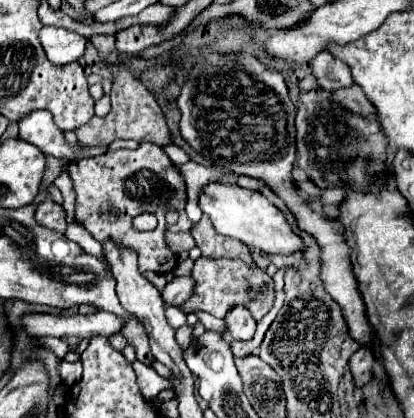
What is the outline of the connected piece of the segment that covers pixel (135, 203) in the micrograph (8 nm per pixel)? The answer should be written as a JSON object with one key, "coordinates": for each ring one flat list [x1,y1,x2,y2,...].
{"coordinates":[[142,142,138,144,138,148,128,150,128,148,120,148,116,152,106,152,102,156,94,156,94,158,84,158,84,160,76,160,70,162,68,166,70,178,74,180,74,192,76,192,76,220,92,234,94,240,98,242,114,242,118,246,124,246,128,250,134,250,138,254,138,270,140,272,156,272,156,274,166,274,176,266,176,256,172,252,148,252,148,232,138,232,132,228,132,218,142,214,142,212,158,212,162,210,164,214,168,210,176,210,180,214,180,220,174,226,166,226,164,218,158,218,158,228,162,228,160,232,154,234,164,234,164,230,168,228,170,232,190,232,192,230,192,222,186,216,186,182,184,176,180,174,178,166,166,156,166,152,152,144,152,142]]}

